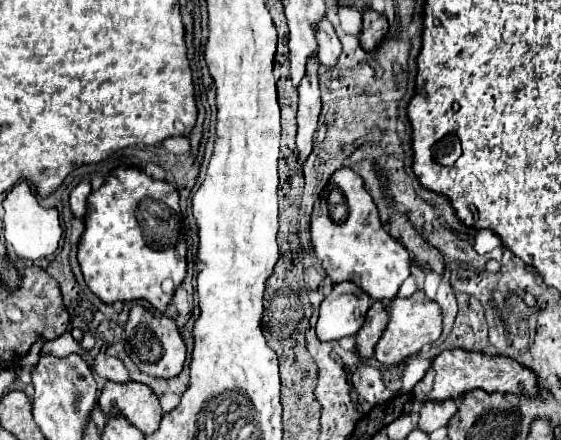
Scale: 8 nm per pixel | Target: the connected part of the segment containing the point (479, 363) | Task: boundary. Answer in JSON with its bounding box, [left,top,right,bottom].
[413,350,537,400]

